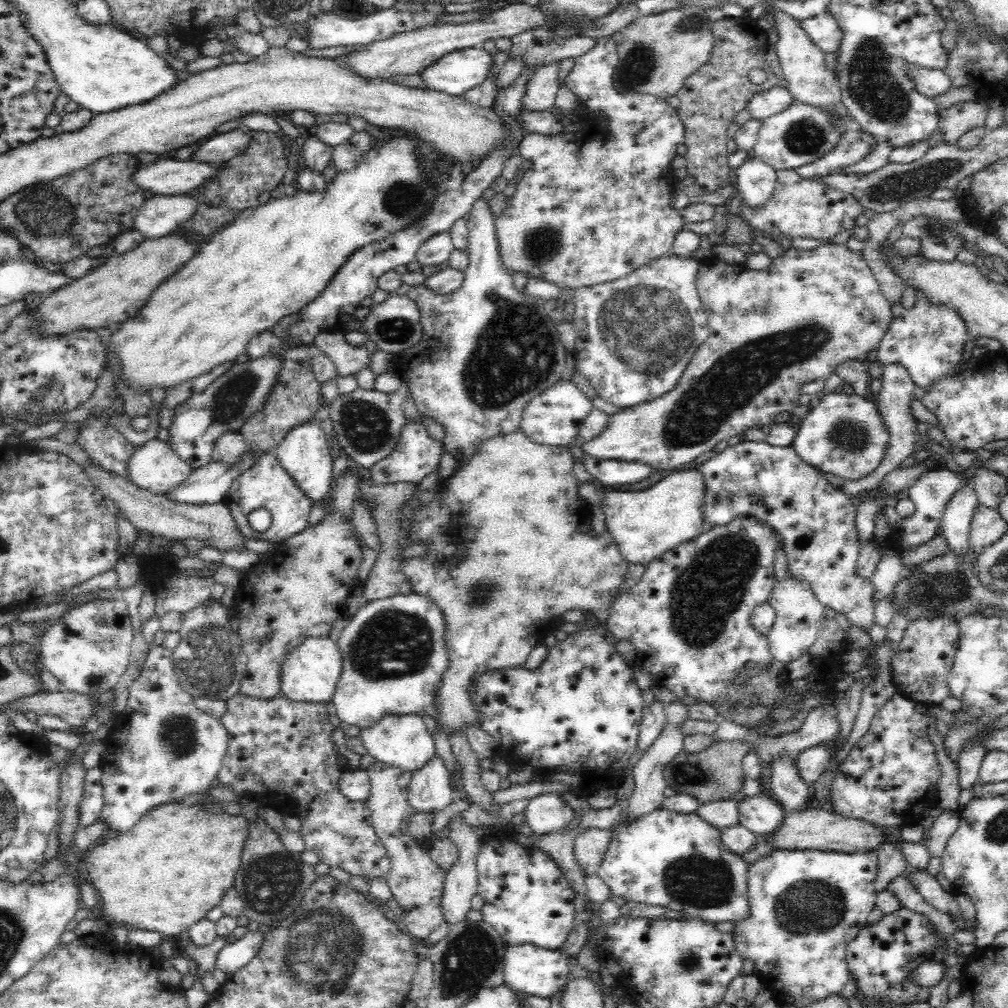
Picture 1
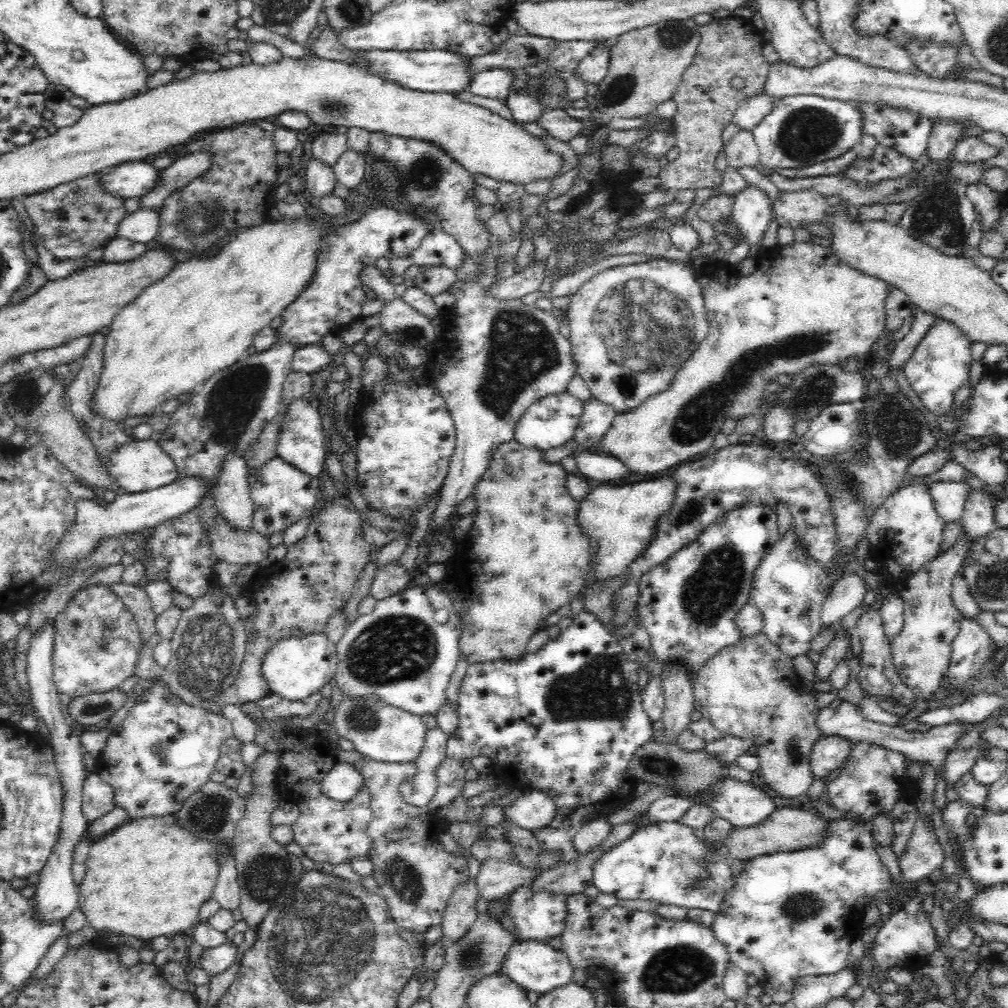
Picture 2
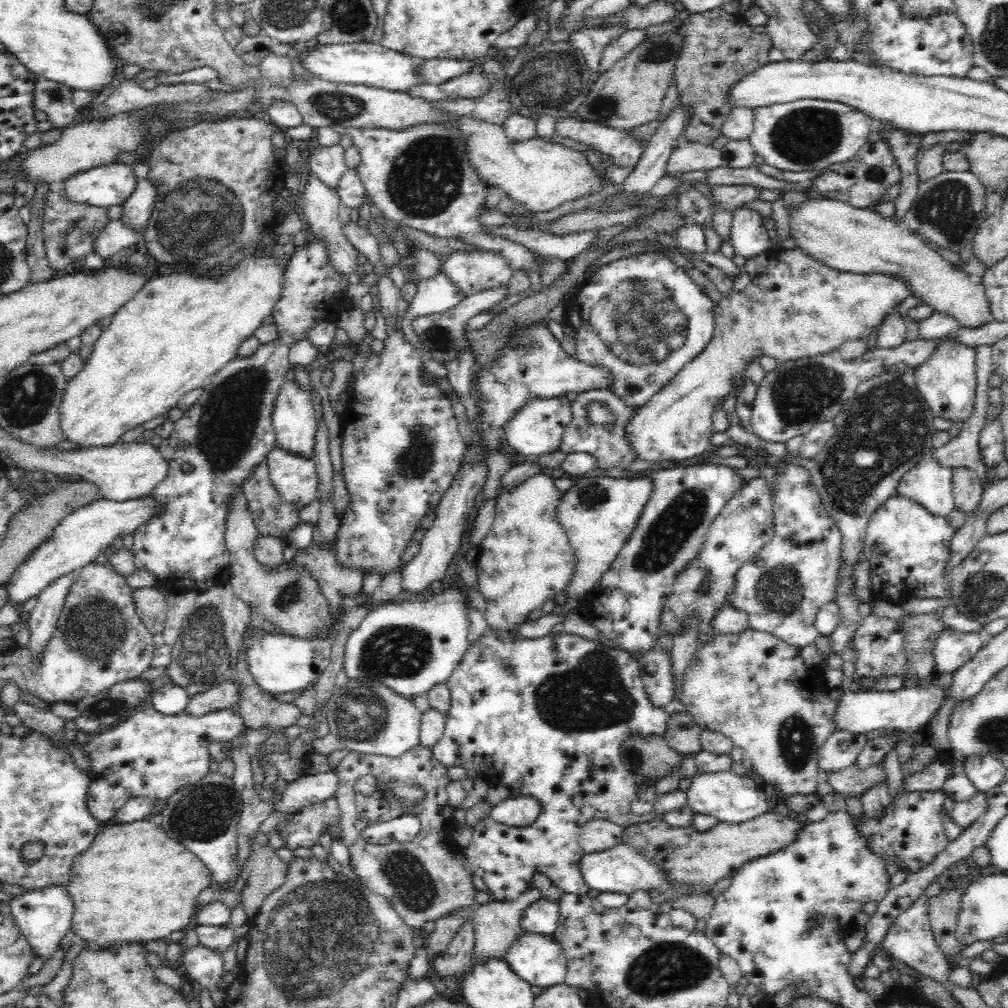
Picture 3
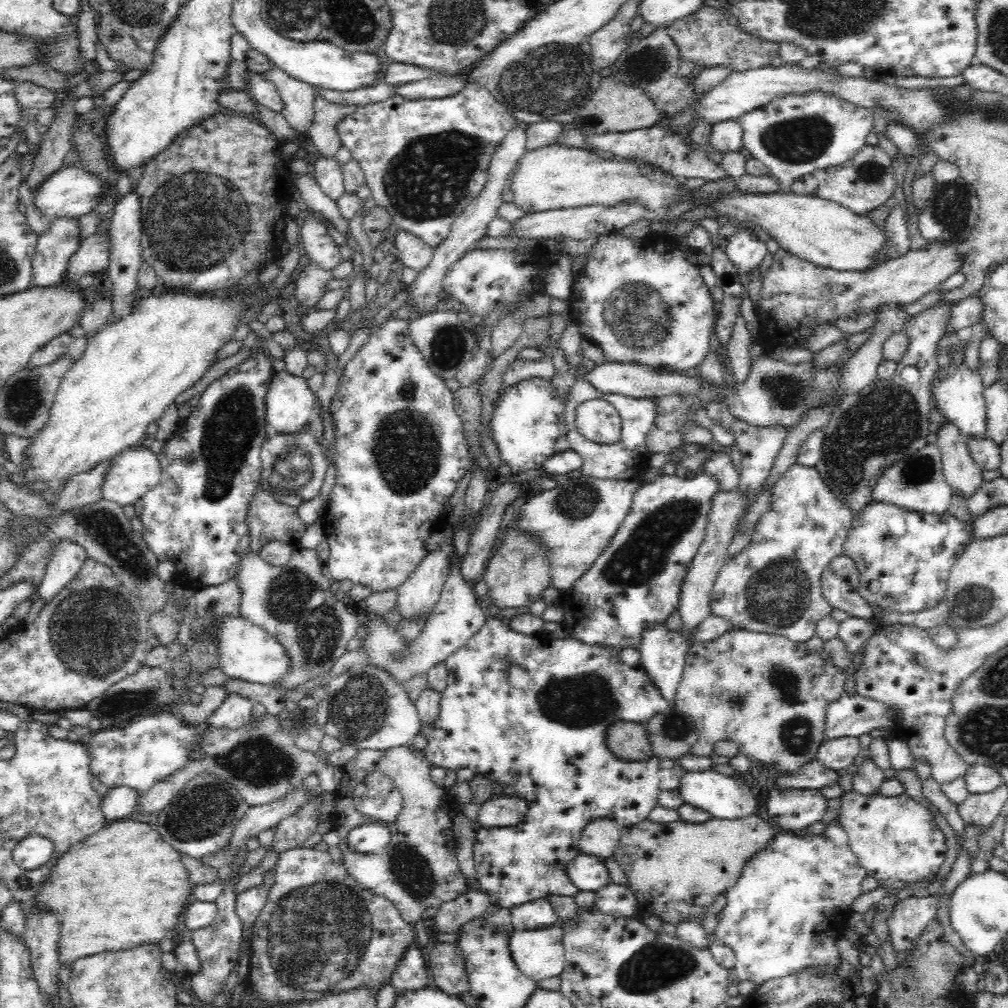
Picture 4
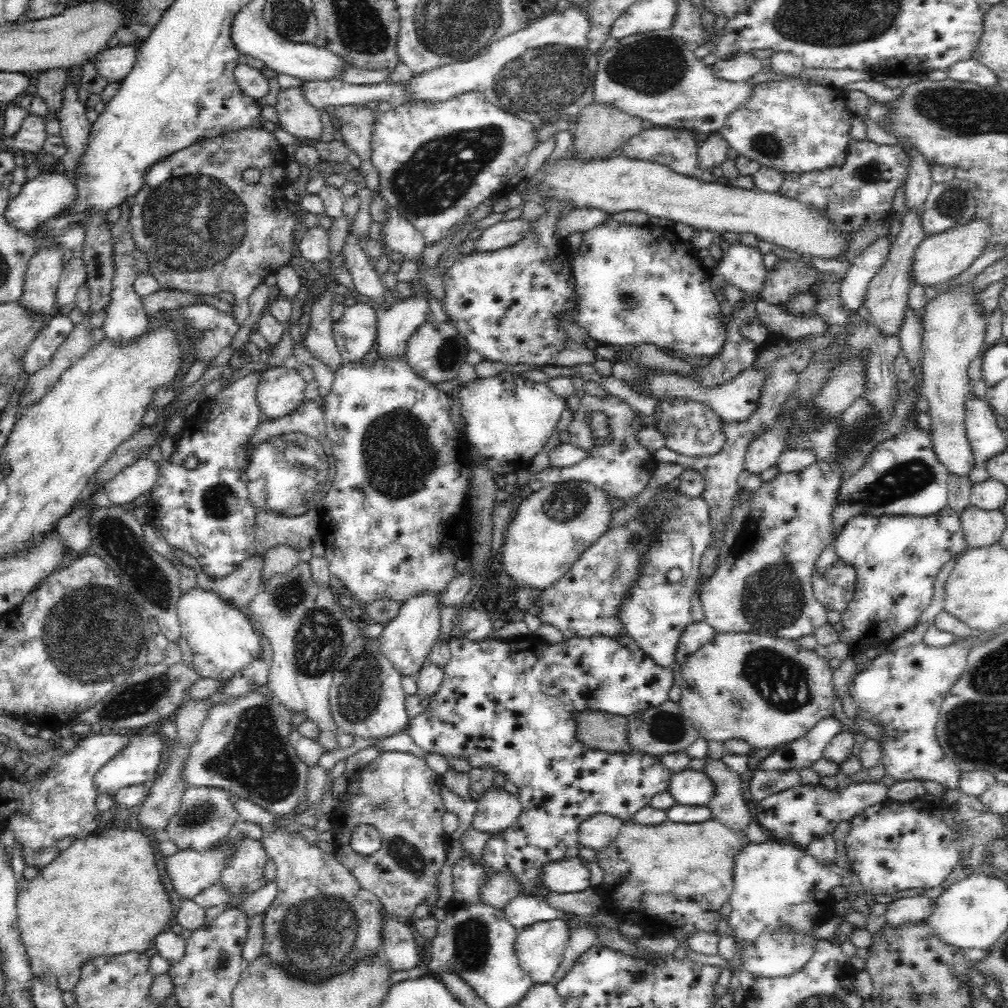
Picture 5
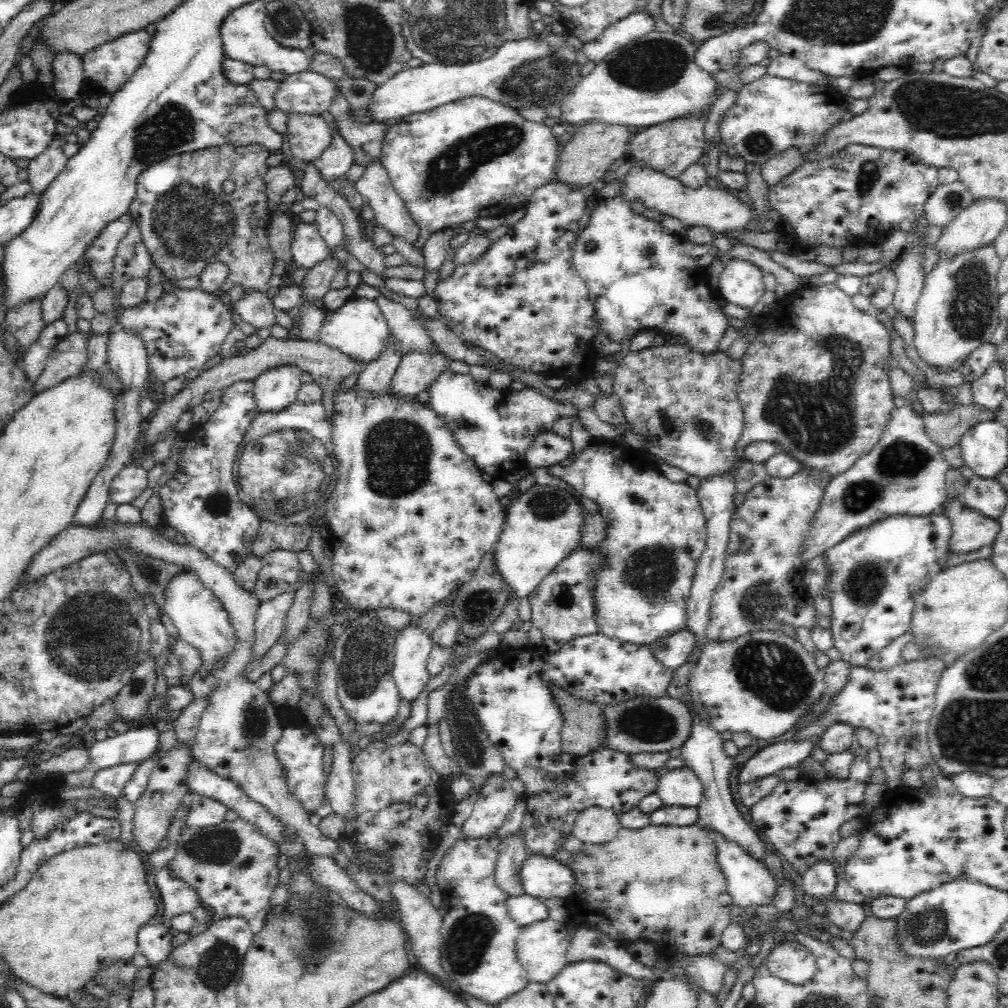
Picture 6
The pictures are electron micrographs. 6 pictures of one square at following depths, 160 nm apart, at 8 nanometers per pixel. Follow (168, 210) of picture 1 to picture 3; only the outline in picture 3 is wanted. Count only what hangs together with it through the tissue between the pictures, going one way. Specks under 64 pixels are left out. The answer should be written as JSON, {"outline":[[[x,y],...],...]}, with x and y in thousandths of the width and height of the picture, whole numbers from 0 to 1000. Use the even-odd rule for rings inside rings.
{"outline":[[[120,218],[109,219],[99,230],[92,240],[91,251],[97,252],[105,262],[117,249],[131,244],[141,243],[141,231],[133,231],[129,225],[125,225]]]}

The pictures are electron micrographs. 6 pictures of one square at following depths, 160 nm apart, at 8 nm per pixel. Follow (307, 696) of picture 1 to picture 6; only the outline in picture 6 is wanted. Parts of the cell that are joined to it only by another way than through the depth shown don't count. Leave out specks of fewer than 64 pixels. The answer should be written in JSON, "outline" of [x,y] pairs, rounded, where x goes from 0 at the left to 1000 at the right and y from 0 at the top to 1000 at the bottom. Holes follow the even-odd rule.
{"outline":[[[185,565],[175,567],[167,575],[167,581],[161,590],[163,590],[162,602],[165,610],[171,614],[177,624],[176,633],[198,645],[202,659],[196,665],[195,671],[206,672],[210,664],[235,642],[235,627],[227,615],[227,608],[223,606],[211,587],[205,584],[192,568]]]}

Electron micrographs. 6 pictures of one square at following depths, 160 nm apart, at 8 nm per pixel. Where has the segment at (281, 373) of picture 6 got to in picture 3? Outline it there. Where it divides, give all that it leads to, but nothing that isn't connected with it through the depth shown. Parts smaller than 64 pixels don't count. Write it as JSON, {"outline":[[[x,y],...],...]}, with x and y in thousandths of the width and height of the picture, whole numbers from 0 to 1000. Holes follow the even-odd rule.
{"outline":[[[293,376],[290,378],[284,377],[280,381],[279,387],[276,388],[276,393],[272,398],[269,418],[274,430],[274,441],[276,443],[289,448],[289,450],[300,451],[305,455],[309,454],[312,444],[312,433],[314,431],[313,409],[307,388],[296,381]]]}

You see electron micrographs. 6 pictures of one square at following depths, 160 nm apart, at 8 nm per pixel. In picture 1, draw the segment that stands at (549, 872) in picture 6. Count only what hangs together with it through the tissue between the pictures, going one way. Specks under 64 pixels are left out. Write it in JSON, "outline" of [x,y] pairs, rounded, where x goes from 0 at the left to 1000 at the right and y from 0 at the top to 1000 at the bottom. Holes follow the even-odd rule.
{"outline":[[[648,803],[638,811],[617,819],[609,826],[589,864],[603,879],[606,889],[622,894],[664,901],[679,905],[680,911],[694,911],[705,916],[734,915],[743,905],[740,867],[743,858],[735,848],[724,845],[716,837],[713,821],[696,813],[690,806],[672,807],[662,803]]]}

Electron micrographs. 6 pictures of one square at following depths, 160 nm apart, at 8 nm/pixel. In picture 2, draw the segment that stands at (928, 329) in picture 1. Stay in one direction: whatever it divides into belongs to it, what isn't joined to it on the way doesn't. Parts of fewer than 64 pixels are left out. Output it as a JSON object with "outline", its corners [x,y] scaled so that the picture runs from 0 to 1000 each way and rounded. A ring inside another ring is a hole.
{"outline":[[[932,316],[918,331],[901,359],[897,360],[896,367],[905,387],[930,415],[945,408],[946,392],[955,383],[960,383],[960,369],[965,358],[964,340],[946,320]]]}

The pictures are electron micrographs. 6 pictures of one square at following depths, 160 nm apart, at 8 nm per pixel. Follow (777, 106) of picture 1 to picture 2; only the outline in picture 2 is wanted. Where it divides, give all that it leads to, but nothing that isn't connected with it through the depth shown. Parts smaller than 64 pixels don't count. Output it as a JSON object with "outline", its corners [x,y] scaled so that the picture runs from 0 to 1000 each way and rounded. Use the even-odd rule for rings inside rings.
{"outline":[[[760,92],[740,96],[730,107],[726,122],[732,124],[734,130],[745,130],[766,109],[769,98]]]}

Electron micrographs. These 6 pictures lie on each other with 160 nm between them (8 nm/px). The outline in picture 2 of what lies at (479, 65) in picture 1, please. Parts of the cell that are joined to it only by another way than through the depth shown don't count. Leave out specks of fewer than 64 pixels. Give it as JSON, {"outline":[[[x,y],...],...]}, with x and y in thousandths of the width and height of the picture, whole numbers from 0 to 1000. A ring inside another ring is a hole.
{"outline":[[[367,48],[361,50],[349,50],[351,53],[351,62],[343,62],[345,63],[353,63],[358,68],[363,68],[366,72],[381,79],[391,80],[393,83],[399,84],[401,87],[411,88],[417,91],[456,91],[461,89],[464,83],[468,81],[469,70],[465,67],[464,57],[458,56],[457,53],[434,51],[434,50],[418,50],[418,51],[395,51],[395,50],[377,50],[375,48]]]}

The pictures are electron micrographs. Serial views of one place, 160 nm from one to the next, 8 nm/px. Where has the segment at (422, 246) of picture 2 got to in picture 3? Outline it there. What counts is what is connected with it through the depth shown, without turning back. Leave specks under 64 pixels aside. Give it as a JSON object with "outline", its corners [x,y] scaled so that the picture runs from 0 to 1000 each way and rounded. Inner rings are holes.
{"outline":[[[450,249],[438,259],[438,268],[460,294],[502,286],[510,267],[492,249]]]}

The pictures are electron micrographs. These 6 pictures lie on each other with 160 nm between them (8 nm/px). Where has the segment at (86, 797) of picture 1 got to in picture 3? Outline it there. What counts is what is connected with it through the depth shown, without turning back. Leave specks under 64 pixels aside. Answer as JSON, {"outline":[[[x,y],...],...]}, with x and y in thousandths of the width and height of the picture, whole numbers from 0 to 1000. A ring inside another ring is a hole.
{"outline":[[[99,772],[89,777],[86,788],[87,804],[101,817],[105,817],[129,792],[123,781],[109,778]]]}

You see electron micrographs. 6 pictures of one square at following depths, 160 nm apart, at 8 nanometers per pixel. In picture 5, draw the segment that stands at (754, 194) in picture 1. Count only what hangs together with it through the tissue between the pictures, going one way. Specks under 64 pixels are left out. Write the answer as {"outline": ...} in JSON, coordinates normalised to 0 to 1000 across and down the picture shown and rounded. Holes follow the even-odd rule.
{"outline":[[[736,241],[723,244],[721,249],[716,250],[716,254],[710,264],[710,271],[722,281],[722,283],[736,289],[738,295],[754,296],[755,290],[760,284],[760,266],[756,259],[756,251],[753,247]]]}

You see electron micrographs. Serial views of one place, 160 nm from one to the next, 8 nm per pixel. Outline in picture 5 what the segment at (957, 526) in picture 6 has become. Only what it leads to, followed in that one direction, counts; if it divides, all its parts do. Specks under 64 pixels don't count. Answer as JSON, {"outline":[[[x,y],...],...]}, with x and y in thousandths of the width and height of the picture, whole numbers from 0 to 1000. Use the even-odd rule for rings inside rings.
{"outline":[[[961,500],[951,511],[958,546],[985,541],[998,522],[994,506],[977,507]]]}

